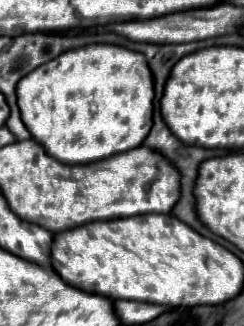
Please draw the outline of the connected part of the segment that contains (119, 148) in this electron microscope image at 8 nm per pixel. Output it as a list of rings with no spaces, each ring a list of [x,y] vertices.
[[[112,44],[68,50],[18,82],[18,108],[32,138],[64,164],[90,164],[142,146],[152,128],[152,74],[146,58]]]

